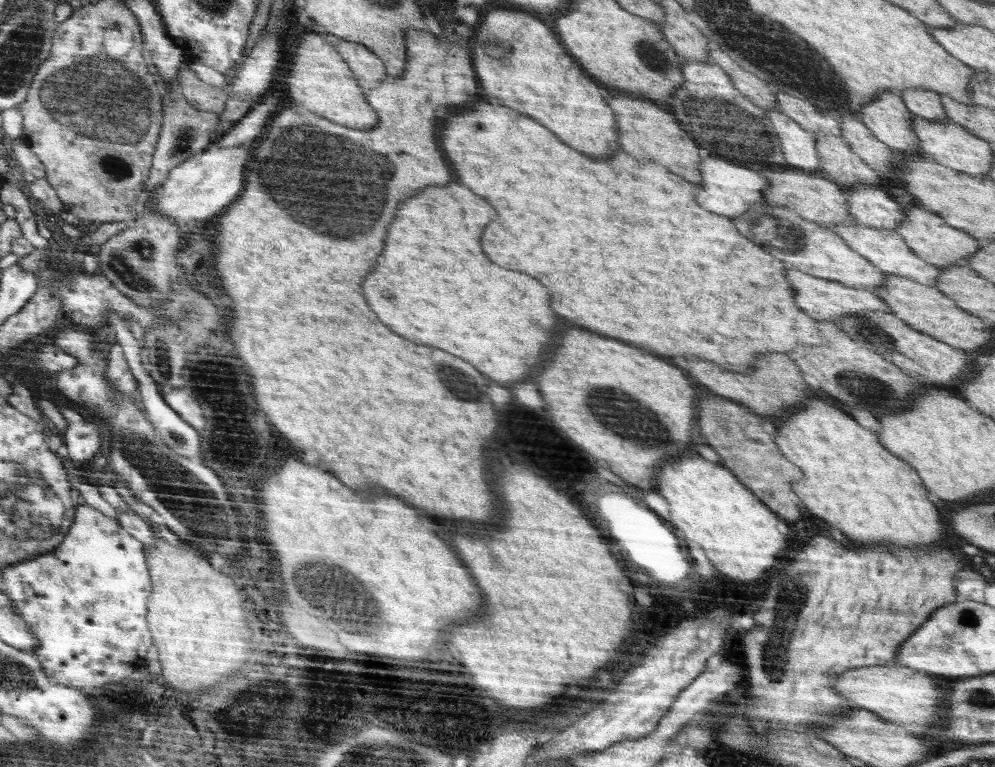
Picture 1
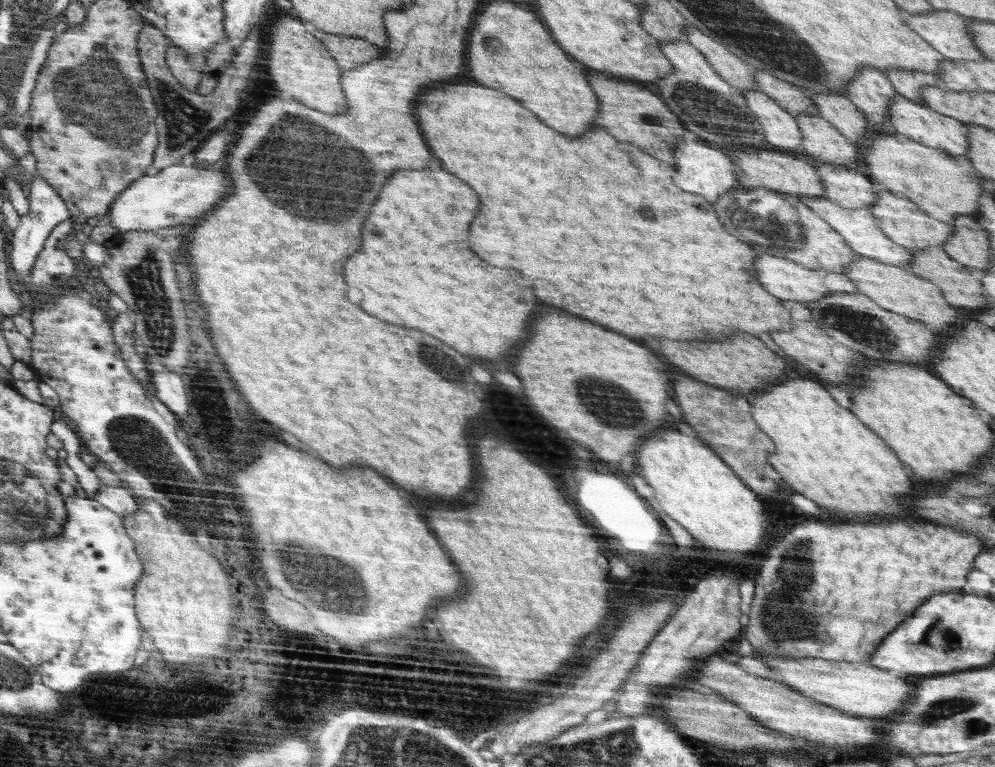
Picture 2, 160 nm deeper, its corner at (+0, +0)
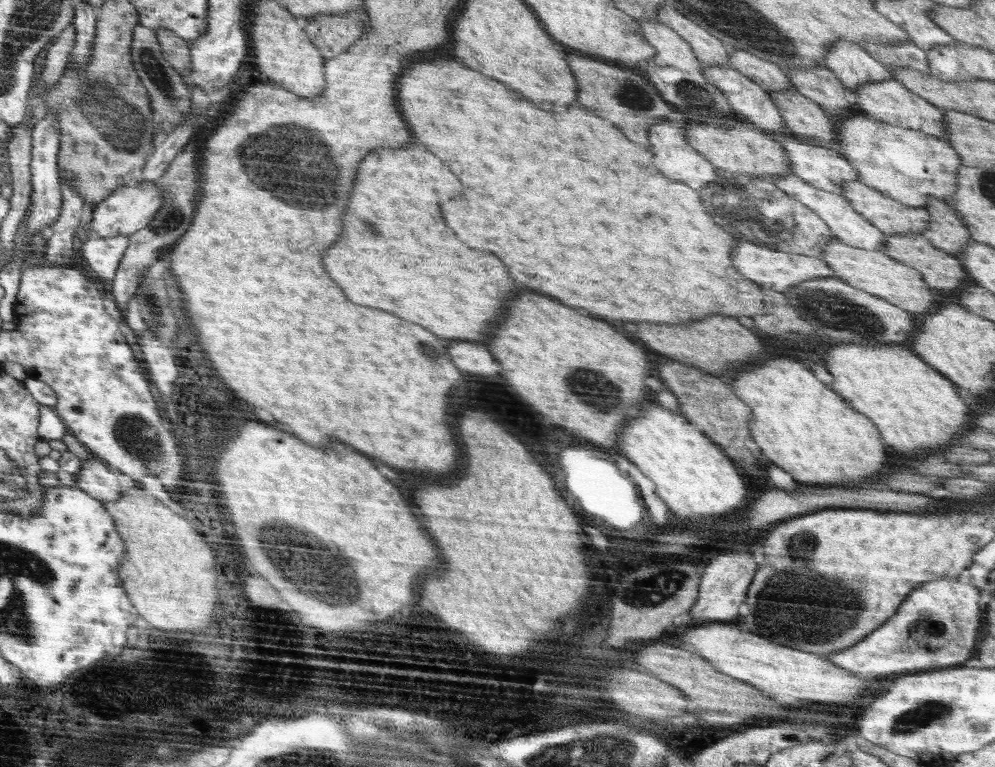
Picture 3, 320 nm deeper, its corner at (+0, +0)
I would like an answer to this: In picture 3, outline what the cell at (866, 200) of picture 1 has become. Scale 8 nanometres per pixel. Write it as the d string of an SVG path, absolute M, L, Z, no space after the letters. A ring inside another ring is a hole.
M776 131L770 136L782 145L785 157L789 160L791 172L814 188L841 195L844 183L856 181L858 178L857 170L850 164L850 161L834 149L808 144L790 132Z

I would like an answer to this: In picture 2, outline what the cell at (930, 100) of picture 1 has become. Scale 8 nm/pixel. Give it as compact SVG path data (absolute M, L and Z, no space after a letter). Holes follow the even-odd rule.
M888 67L885 73L894 85L896 93L923 105L922 97L919 96L919 90L923 86L943 86L940 77L936 73L909 71L892 67Z

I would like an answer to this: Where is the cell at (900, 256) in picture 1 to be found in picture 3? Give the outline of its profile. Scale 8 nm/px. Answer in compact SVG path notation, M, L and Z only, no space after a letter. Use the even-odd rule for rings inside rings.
M794 173L770 175L768 179L778 189L783 190L787 195L794 197L808 208L811 208L829 226L831 233L834 234L834 238L840 239L853 247L881 251L887 235L873 224L870 224L859 212L856 212L842 195L814 188L814 186L810 186L810 184Z

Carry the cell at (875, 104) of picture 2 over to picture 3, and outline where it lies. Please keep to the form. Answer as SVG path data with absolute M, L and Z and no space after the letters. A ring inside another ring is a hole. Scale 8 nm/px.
M835 42L828 47L825 52L825 66L852 92L864 83L893 78L890 70L881 62L852 42Z

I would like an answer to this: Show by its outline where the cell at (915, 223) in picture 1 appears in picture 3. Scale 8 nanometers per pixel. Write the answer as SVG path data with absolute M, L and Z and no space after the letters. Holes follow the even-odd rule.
M858 180L845 182L841 195L856 212L886 235L920 235L927 227L929 214L926 209L906 206Z

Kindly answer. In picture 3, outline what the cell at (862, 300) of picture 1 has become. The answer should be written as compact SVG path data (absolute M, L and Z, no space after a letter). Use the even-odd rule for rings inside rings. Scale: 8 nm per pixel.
M738 242L738 246L732 250L732 264L738 266L746 266L744 268L744 278L750 278L754 280L756 284L762 284L766 288L772 288L772 290L778 290L778 292L784 292L793 286L796 286L802 281L807 281L818 277L835 277L832 268L830 268L821 258L804 256L803 254L792 254L785 253L776 249L771 249L767 246L760 246L759 244L754 244L753 242Z

